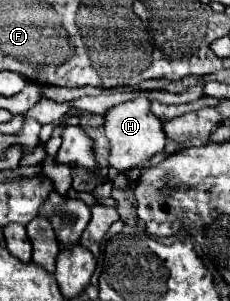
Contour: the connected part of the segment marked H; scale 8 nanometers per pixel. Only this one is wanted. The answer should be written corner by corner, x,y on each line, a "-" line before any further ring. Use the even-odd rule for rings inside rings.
137,97
133,101
121,103
111,107
105,113
105,135
111,143
111,155
109,155
109,165
115,167
117,171
129,171
133,167
139,167
153,155
165,149
167,135
163,131
163,123
159,117
151,113
151,103
145,97

